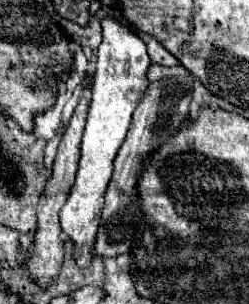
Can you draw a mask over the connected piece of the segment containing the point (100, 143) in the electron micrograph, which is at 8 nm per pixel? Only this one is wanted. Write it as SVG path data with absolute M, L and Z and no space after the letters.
M106 17L102 19L104 39L98 47L98 61L96 71L92 77L92 103L90 113L82 137L82 157L76 173L76 183L68 195L66 205L60 211L60 225L62 231L70 235L74 241L74 257L80 267L86 267L92 257L92 243L100 225L100 211L102 211L102 195L106 193L110 175L112 175L112 161L126 137L130 127L130 119L134 107L142 101L142 95L148 87L146 69L150 67L150 57L146 53L146 45L138 35L132 35L128 23L124 19Z

